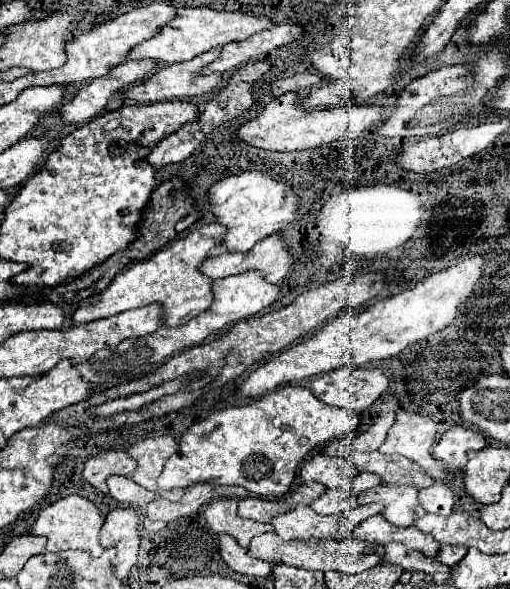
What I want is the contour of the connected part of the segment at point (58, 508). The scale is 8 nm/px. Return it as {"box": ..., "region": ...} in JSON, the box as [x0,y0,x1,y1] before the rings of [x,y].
{"box":[32,495,104,557],"region":[[[68,495],[68,497],[62,497],[56,503],[52,503],[40,511],[40,515],[32,527],[32,533],[48,537],[46,551],[50,551],[50,553],[68,551],[68,549],[84,549],[92,557],[98,557],[104,551],[98,541],[98,531],[100,531],[102,523],[104,523],[102,515],[92,501],[88,501],[80,495]]]}

